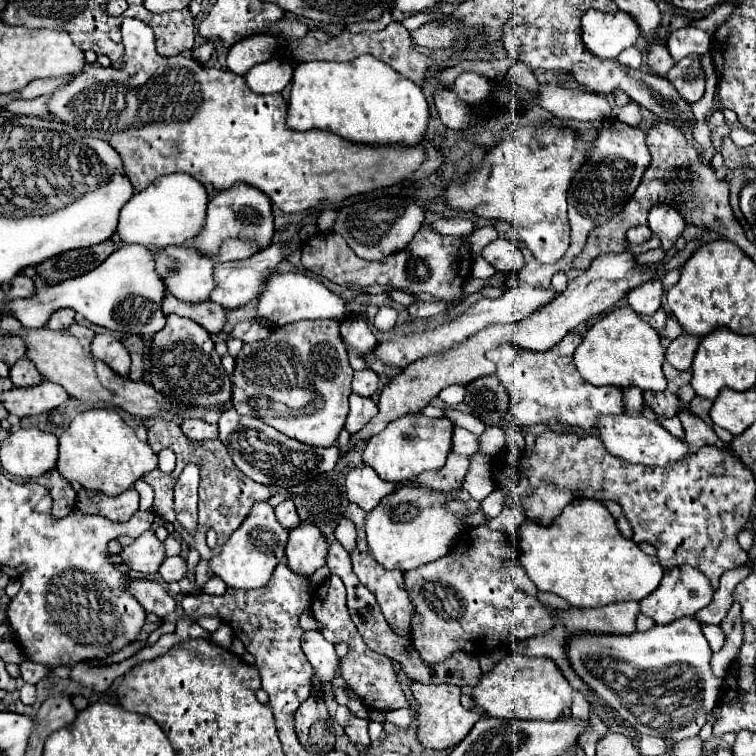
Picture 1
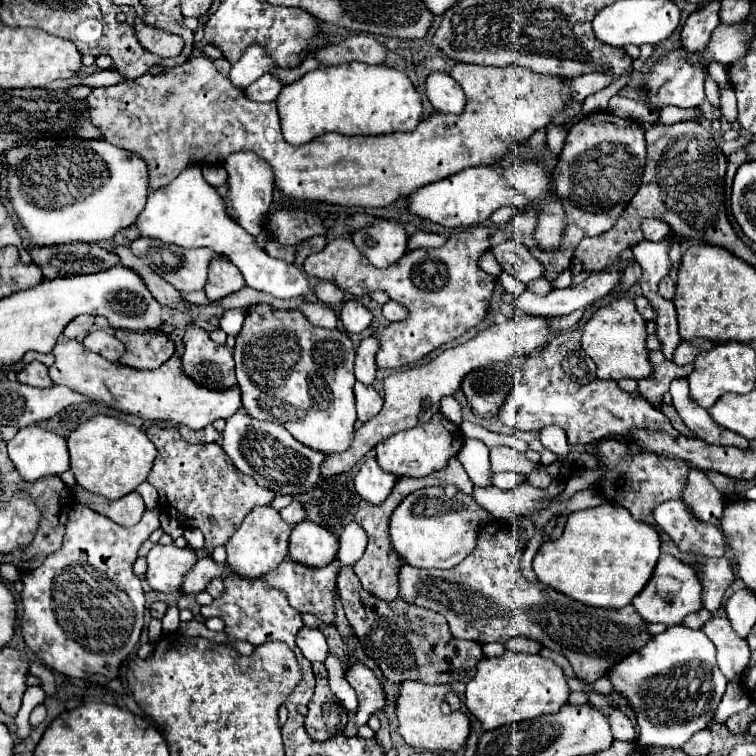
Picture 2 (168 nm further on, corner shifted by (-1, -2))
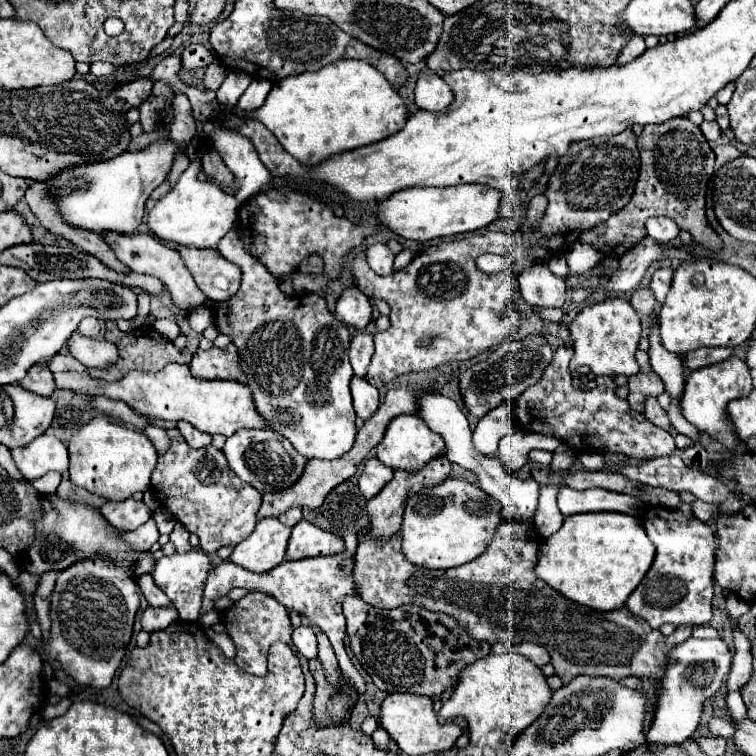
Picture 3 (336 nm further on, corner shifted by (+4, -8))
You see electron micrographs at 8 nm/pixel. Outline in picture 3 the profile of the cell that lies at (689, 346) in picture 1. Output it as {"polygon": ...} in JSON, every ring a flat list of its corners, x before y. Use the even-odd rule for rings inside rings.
{"polygon":[[699,348,685,356,685,366,689,370,697,370,733,356,733,348]]}

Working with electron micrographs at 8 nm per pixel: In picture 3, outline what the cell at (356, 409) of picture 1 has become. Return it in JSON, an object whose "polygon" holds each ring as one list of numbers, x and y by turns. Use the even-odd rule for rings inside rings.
{"polygon":[[353,376,351,380,351,394,353,394,353,406,359,418,369,420,377,408,379,408,379,392,375,386,371,386,365,378]]}

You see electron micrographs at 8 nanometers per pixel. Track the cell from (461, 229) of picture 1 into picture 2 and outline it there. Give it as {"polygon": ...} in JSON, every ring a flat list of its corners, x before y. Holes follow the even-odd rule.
{"polygon":[[416,232,416,234,408,240,408,250,434,248,434,246,442,246,444,242,446,242,446,236,432,234,432,232]]}

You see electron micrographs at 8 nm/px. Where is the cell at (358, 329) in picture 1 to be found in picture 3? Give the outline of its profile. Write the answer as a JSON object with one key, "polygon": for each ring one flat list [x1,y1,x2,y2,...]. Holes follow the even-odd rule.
{"polygon":[[347,288,339,300,337,300,337,310,335,316,345,324,353,326,355,330,365,330,365,326,371,320,371,300,359,290,359,288]]}

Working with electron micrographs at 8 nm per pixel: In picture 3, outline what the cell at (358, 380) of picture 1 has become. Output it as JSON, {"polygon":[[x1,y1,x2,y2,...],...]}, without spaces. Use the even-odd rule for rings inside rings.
{"polygon":[[359,332,353,340,351,340,351,366,355,376,365,378,367,376,367,368,369,368,369,360,373,356,373,336]]}

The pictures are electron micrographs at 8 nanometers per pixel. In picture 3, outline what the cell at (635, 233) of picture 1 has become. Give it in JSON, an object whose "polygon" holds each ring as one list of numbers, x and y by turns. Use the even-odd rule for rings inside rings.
{"polygon":[[663,216,647,220,645,228,647,228,647,236,651,236,657,244,669,244,671,240,675,240,679,236,677,224,669,218,663,218]]}

